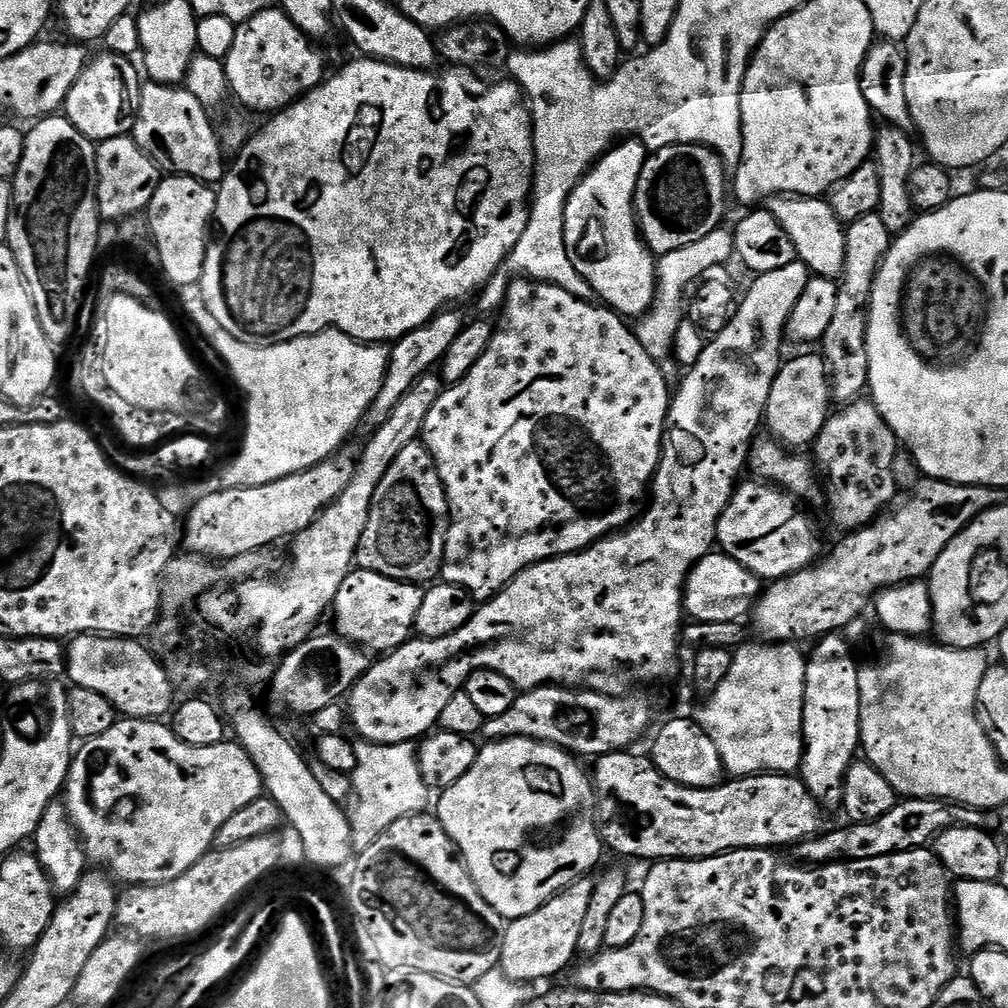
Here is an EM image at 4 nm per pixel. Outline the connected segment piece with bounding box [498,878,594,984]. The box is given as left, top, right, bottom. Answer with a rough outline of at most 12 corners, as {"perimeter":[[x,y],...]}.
{"perimeter":[[593,881],[504,929],[498,967],[523,984],[578,956]]}

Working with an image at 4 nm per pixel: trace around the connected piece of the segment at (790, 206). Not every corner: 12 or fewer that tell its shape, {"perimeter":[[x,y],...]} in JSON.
{"perimeter":[[785,194],[766,208],[813,277],[836,280],[846,224],[827,199]]}

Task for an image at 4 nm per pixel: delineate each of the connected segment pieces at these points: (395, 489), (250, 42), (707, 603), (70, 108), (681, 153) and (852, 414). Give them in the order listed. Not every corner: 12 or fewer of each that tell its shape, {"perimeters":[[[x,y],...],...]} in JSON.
{"perimeters":[[[422,442],[378,482],[355,563],[440,576],[446,490]],[[279,7],[237,27],[228,87],[275,114],[325,79]],[[719,550],[684,584],[696,622],[743,621],[762,581]],[[89,59],[62,109],[93,142],[129,135],[141,69]],[[657,148],[636,187],[638,231],[657,257],[725,222],[719,152]],[[871,399],[829,415],[814,460],[855,530],[898,495],[898,441]]]}

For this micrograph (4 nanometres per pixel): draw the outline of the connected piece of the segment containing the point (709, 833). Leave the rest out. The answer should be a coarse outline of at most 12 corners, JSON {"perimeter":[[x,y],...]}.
{"perimeter":[[647,755],[595,761],[605,849],[680,862],[825,827],[796,774],[680,792]]}

